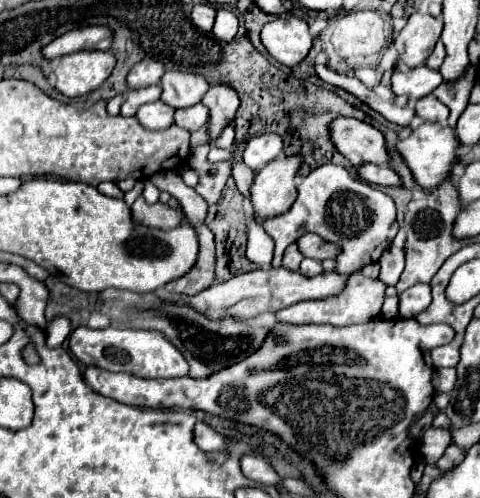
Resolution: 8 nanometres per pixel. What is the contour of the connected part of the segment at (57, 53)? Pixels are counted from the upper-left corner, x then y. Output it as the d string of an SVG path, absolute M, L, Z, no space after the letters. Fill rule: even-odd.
M86 26L80 30L66 32L42 46L42 56L46 60L54 60L80 50L108 50L112 42L112 30L104 26Z

